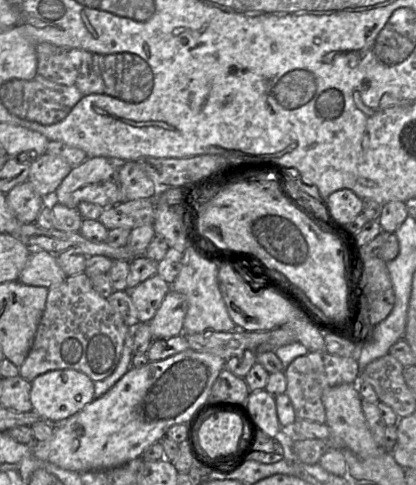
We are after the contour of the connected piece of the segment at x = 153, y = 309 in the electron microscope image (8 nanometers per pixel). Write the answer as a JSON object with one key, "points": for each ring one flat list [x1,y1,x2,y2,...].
{"points":[[157,274,129,290,140,323,151,321,169,291,170,285]]}

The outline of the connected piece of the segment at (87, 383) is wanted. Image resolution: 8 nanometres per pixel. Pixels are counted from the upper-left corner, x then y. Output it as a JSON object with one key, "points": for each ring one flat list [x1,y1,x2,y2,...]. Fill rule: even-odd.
{"points":[[58,369,37,376,31,382,30,401,33,410,46,421,55,423,82,410,94,398,94,382,84,373,73,369]]}

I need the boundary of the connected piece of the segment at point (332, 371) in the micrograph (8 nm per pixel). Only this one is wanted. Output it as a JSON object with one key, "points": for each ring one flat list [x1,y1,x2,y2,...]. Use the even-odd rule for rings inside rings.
{"points":[[309,352,295,358,284,370,287,380,285,393,294,407,296,419,323,424,326,422,326,412,322,402,322,394,326,388,341,384,356,384,358,382,358,362,353,357,342,357,327,352]]}

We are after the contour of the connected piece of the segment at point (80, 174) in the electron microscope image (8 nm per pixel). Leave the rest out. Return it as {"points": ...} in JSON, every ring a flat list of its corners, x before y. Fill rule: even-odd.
{"points":[[87,157,63,179,52,200,69,208,77,208,83,201,103,208,121,203,118,169,119,163,112,159]]}

